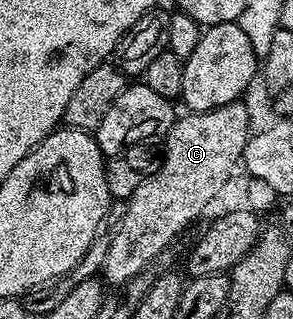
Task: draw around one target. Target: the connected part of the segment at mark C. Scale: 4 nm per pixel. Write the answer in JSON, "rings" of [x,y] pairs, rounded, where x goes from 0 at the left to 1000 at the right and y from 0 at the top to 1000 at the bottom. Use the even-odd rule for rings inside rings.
{"rings":[[[812,313],[689,357],[645,351],[628,361],[635,370],[608,367],[594,379],[590,398],[556,433],[563,498],[553,502],[549,524],[526,545],[498,542],[485,555],[474,589],[461,589],[454,611],[427,633],[433,677],[420,677],[420,690],[382,724],[365,815],[345,843],[355,881],[372,881],[375,900],[430,897],[451,871],[474,865],[474,853],[512,843],[526,831],[522,818],[751,614],[795,530],[805,520],[812,530],[816,511],[833,498],[836,455],[857,429],[850,345],[829,323],[833,317]]]}

